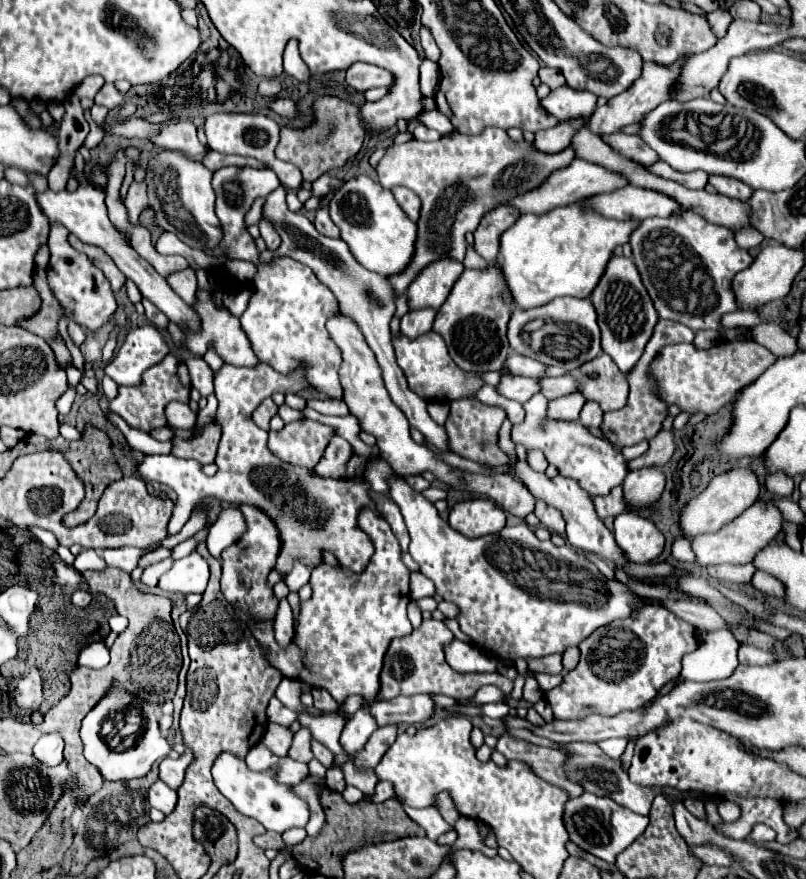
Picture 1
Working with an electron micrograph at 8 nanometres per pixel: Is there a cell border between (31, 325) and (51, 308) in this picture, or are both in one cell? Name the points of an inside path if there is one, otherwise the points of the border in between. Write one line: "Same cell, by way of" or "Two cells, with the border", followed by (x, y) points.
Same cell, by way of (40, 317)

